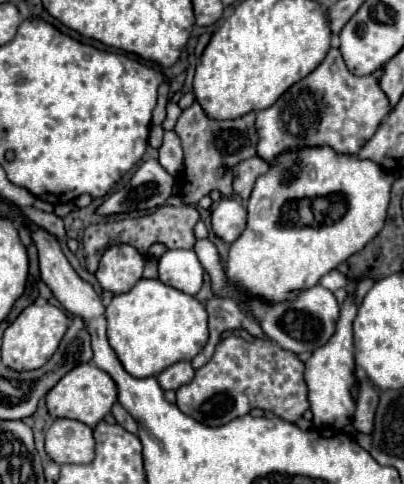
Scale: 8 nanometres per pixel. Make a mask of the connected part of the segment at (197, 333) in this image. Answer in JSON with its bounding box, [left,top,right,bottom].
[106,280,208,378]

